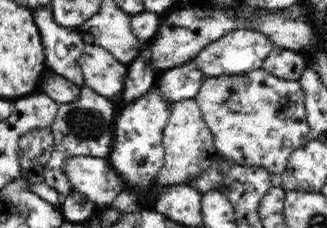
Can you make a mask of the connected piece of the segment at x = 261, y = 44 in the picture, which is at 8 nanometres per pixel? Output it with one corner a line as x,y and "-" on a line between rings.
246,28
230,31
213,41
208,47
202,49
195,55
193,61
197,68
202,71
205,77
214,77
218,75
240,75
249,71
254,71
262,67
262,63
268,57
268,54
275,48
275,43
269,35
264,35
256,29

